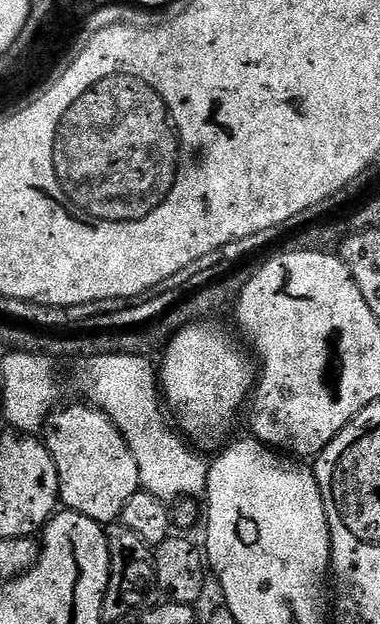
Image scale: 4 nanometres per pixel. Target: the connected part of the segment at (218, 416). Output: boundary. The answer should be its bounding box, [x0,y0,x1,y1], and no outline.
[160,322,256,440]

